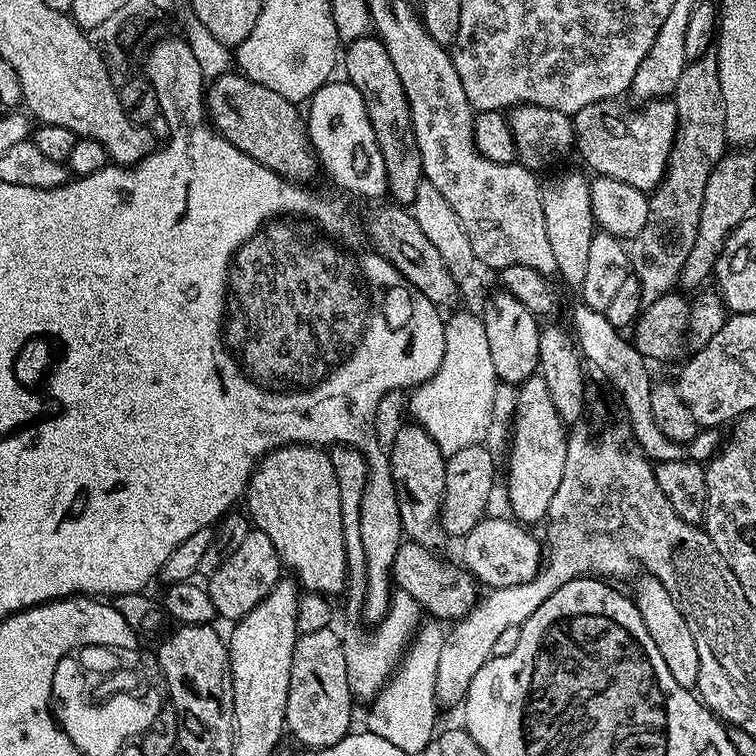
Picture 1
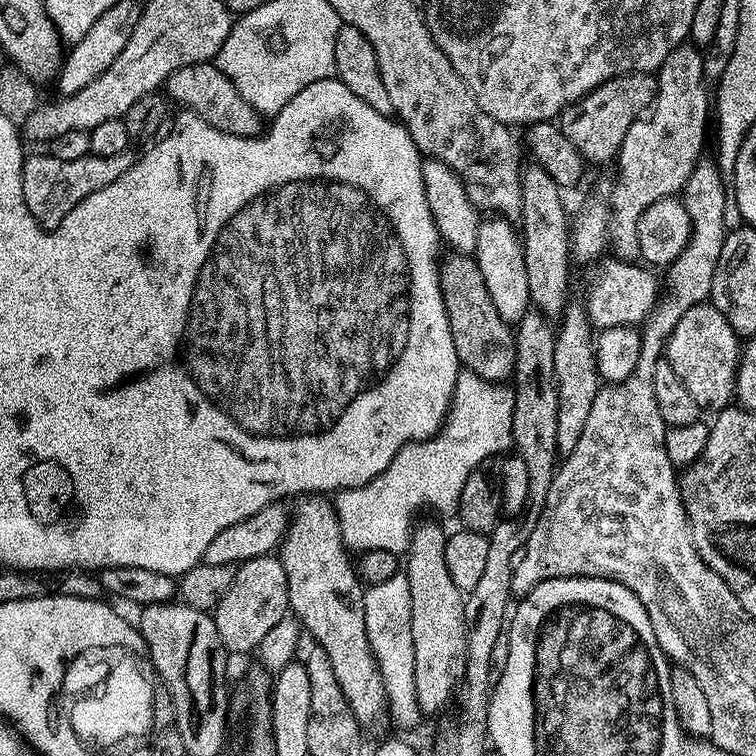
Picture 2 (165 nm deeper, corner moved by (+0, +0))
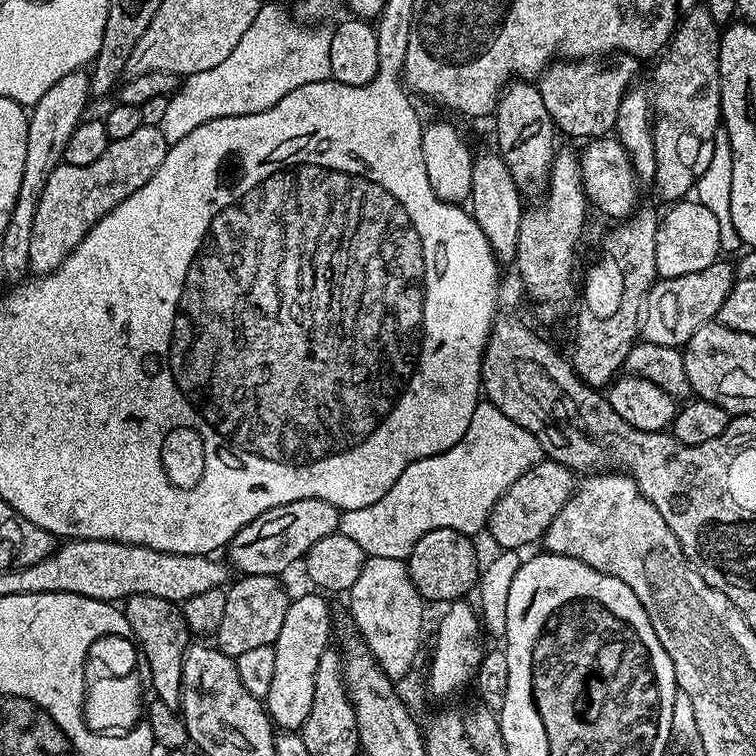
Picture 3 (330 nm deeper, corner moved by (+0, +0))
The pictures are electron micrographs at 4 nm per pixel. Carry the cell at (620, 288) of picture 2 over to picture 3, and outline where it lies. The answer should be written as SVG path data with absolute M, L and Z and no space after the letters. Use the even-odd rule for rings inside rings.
M718 258L706 270L694 270L694 274L682 274L682 278L657 279L648 291L646 315L639 321L639 335L658 346L683 349L694 330L713 323L732 289L733 265L724 260L727 259Z

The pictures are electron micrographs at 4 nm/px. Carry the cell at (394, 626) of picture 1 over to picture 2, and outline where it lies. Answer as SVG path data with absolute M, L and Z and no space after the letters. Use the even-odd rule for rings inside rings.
M467 370L461 371L458 382L454 388L452 395L452 405L448 407L448 417L444 420L444 424L440 427L439 432L435 436L431 436L429 440L415 440L412 444L402 446L402 450L398 450L398 454L394 454L388 461L386 470L382 470L382 474L373 476L370 482L366 482L357 488L342 488L334 496L334 507L336 509L336 517L340 523L342 530L342 538L344 539L345 548L353 553L369 552L370 550L390 550L397 554L407 553L408 544L412 540L412 529L417 523L419 514L423 508L433 508L436 512L452 512L455 513L460 507L460 499L462 498L462 488L466 486L466 478L470 478L470 474L474 474L481 466L487 462L491 456L500 456L504 451L513 447L512 442L512 423L514 422L514 391L507 383L487 380L478 374Z

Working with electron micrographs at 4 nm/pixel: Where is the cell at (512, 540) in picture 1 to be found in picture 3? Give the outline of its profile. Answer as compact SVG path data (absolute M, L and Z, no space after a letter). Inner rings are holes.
M430 530L430 534L422 534L414 546L414 550L407 558L410 578L417 588L418 594L424 602L430 600L444 600L443 602L460 602L465 599L468 591L477 587L482 571L482 560L476 557L473 537L463 536L458 530Z

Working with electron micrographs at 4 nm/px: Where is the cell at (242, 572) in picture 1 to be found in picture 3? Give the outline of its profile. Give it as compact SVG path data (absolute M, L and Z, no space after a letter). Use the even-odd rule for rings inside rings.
M241 575L236 579L233 579L227 585L226 607L222 618L222 626L218 626L214 637L215 647L233 658L246 654L258 646L272 646L275 644L278 633L282 630L282 622L286 619L286 610L288 609L288 601L290 599L290 593L284 589L283 579L280 576Z

